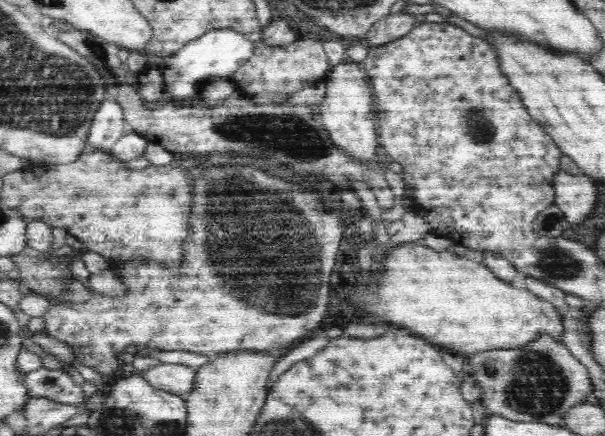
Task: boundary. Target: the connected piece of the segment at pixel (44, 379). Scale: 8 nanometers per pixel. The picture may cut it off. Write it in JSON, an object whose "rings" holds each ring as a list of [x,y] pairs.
{"rings":[[[44,366],[26,373],[21,383],[27,389],[27,398],[49,398],[55,403],[77,406],[83,401],[83,390],[67,373]]]}

